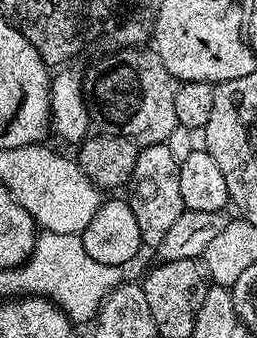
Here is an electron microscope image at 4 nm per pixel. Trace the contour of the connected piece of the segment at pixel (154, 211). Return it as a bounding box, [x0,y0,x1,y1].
[128,143,184,249]

